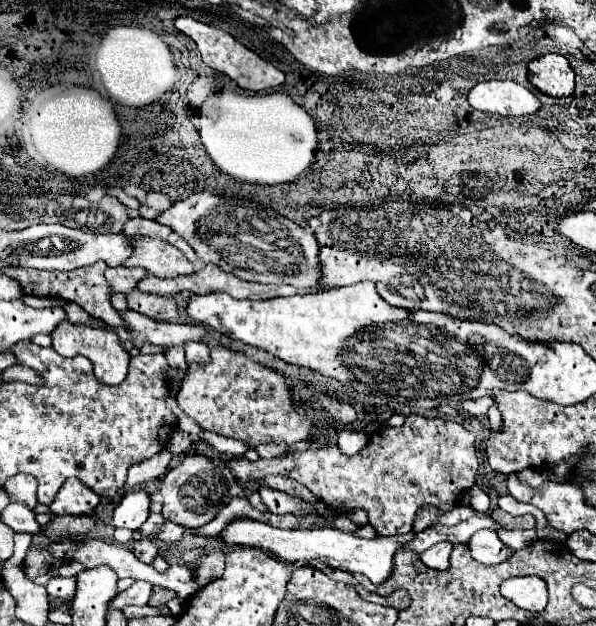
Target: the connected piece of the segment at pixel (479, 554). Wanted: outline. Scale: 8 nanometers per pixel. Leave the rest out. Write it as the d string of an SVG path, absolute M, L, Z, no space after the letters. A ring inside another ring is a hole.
M479 530L469 540L471 556L481 564L497 564L501 560L507 560L513 552L497 538L497 532L491 530Z

